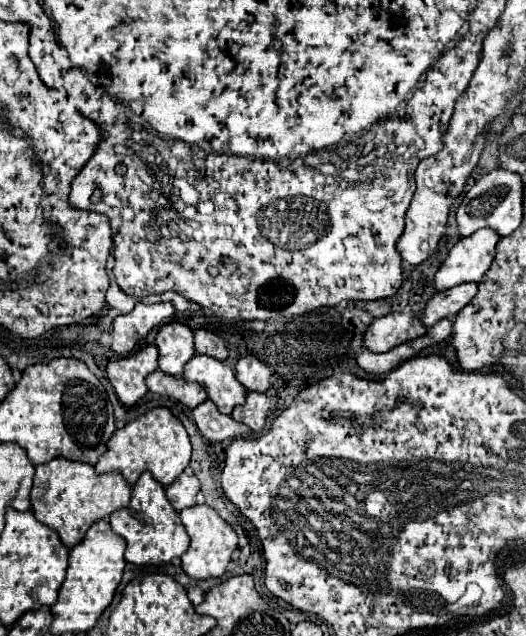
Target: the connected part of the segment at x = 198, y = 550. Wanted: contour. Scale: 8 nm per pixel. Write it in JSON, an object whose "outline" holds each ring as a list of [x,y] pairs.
{"outline":[[[206,503],[180,511],[180,519],[190,535],[190,547],[182,555],[182,569],[194,579],[220,577],[226,571],[226,567],[230,563],[230,555],[238,545],[238,535],[234,533],[234,529]]]}

